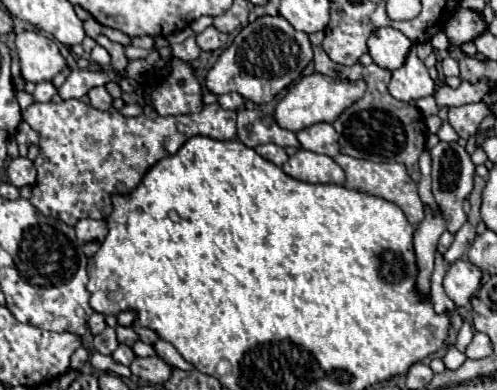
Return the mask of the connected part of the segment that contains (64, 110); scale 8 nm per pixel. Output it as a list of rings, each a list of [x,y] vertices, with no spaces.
[[[68,99],[68,101],[62,101],[62,103],[58,103],[58,105],[56,105],[56,103],[34,103],[34,105],[30,105],[26,111],[22,111],[22,119],[24,119],[34,131],[38,131],[38,135],[40,135],[40,143],[38,143],[38,145],[40,145],[40,155],[38,155],[38,159],[34,161],[36,171],[38,171],[38,177],[36,177],[36,183],[32,185],[30,203],[32,203],[42,215],[50,215],[50,217],[62,219],[62,221],[64,221],[66,225],[70,225],[70,227],[74,227],[76,221],[80,221],[80,219],[84,219],[84,217],[90,217],[90,219],[106,219],[106,217],[112,213],[110,195],[114,195],[114,193],[130,193],[130,191],[142,181],[144,173],[146,173],[154,163],[158,163],[158,161],[164,159],[164,157],[174,155],[174,153],[182,147],[182,143],[186,143],[186,139],[190,139],[190,137],[194,137],[194,135],[208,135],[208,137],[218,139],[218,141],[236,139],[236,111],[226,111],[226,109],[222,109],[218,103],[206,105],[200,113],[174,115],[174,117],[160,117],[160,115],[156,115],[156,111],[154,111],[150,105],[146,105],[138,117],[122,117],[114,107],[110,107],[108,111],[98,111],[98,109],[90,107],[88,103],[82,103],[82,101],[78,101],[78,99]]]

